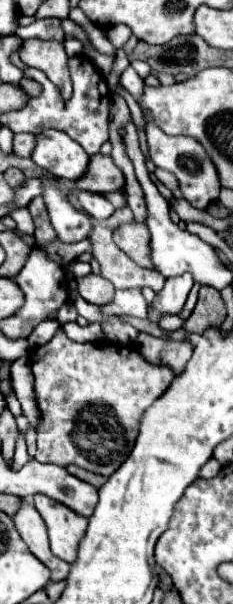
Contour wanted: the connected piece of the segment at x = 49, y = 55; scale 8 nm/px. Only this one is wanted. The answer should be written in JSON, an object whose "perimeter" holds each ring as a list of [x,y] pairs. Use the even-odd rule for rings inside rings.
{"perimeter":[[[28,39],[20,49],[20,59],[26,67],[36,67],[46,73],[46,77],[58,87],[64,99],[72,97],[72,81],[66,67],[68,55],[64,45],[58,41]]]}

